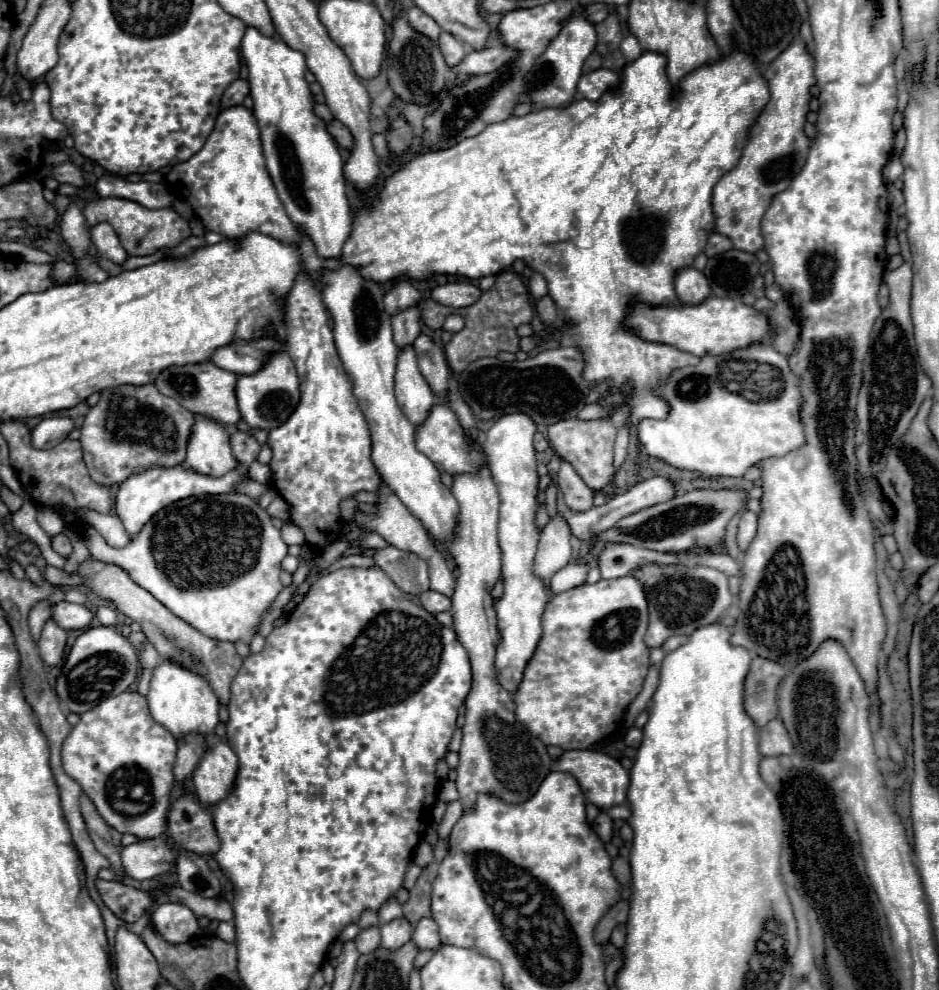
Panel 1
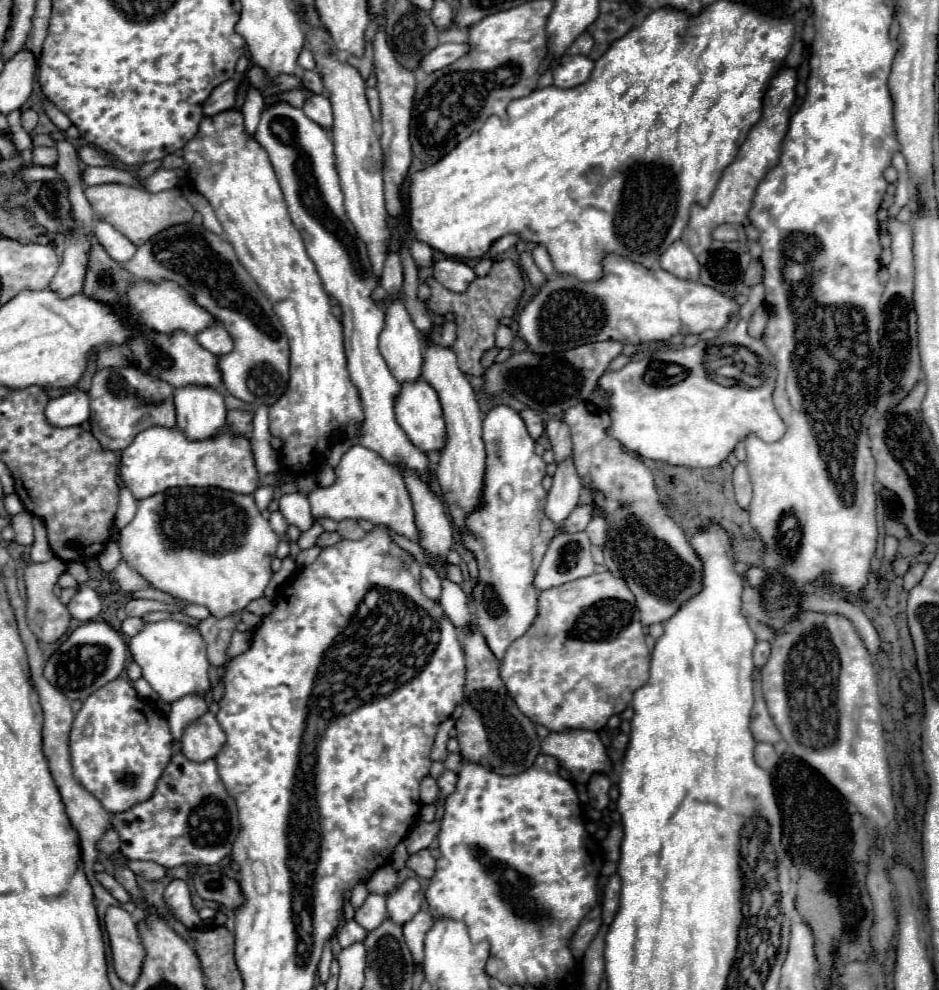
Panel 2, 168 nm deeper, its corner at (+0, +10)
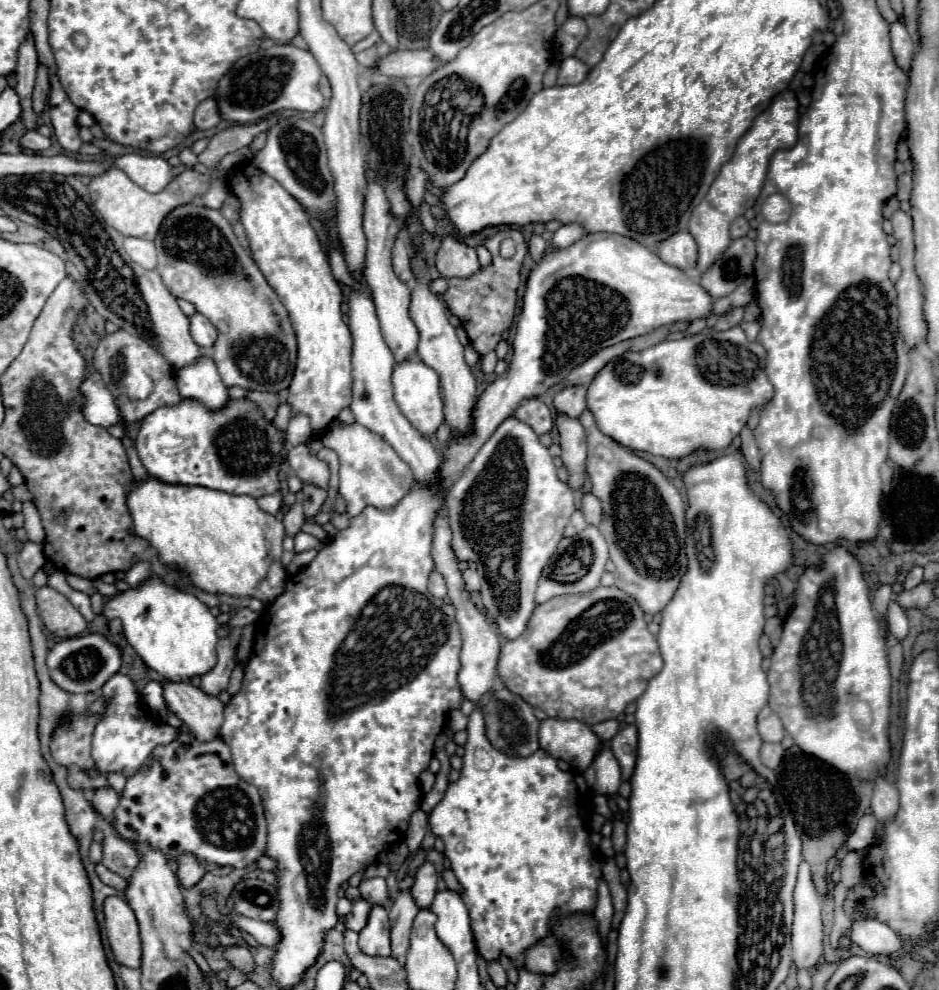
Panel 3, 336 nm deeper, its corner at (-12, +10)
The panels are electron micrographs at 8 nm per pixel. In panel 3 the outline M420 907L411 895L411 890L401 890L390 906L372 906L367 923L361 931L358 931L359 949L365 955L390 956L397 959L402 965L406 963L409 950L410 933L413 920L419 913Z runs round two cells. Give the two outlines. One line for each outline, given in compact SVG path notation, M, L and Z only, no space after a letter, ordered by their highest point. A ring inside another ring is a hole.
M401 890L391 905L388 906L389 922L391 924L390 943L391 956L397 959L402 965L406 963L406 957L409 950L410 933L413 920L420 911L420 907L411 895L411 890Z
M372 906L367 923L358 931L359 949L365 955L391 956L388 906Z

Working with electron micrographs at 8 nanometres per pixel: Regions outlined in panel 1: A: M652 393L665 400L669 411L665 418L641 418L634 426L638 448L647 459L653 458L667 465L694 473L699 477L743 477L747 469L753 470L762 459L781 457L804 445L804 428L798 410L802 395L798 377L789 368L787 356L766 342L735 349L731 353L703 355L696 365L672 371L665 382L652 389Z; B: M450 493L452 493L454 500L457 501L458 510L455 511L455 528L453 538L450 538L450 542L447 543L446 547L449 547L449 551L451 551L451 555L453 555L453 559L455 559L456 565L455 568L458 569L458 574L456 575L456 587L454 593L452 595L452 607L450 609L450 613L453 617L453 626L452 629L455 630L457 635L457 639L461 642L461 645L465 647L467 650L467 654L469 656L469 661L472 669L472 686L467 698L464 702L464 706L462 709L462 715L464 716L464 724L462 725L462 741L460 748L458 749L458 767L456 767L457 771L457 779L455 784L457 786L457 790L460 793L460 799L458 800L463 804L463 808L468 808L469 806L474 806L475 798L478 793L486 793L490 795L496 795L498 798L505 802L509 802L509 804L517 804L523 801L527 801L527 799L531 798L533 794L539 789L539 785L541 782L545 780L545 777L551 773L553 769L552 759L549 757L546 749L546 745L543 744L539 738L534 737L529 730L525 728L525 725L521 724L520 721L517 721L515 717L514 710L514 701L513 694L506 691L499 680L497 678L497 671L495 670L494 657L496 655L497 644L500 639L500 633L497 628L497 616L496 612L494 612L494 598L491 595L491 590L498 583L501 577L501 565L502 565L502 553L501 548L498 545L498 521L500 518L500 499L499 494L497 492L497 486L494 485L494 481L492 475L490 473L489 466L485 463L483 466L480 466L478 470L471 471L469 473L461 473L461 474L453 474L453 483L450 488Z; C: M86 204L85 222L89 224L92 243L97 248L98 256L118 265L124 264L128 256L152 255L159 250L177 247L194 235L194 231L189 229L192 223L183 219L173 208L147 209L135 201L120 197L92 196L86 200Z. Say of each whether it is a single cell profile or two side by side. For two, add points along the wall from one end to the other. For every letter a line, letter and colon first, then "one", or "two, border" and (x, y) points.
A: one
B: one
C: two, border (90, 227), (97, 222), (107, 222), (112, 227), (122, 248), (128, 255)

